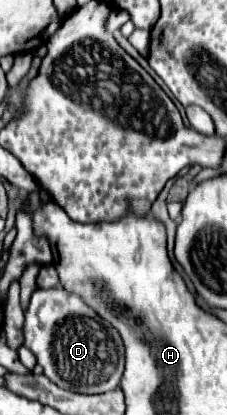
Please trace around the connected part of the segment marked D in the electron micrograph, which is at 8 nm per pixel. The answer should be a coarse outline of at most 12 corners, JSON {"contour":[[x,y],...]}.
{"contour":[[38,288],[24,346],[56,386],[102,394],[118,330],[80,296]]}

